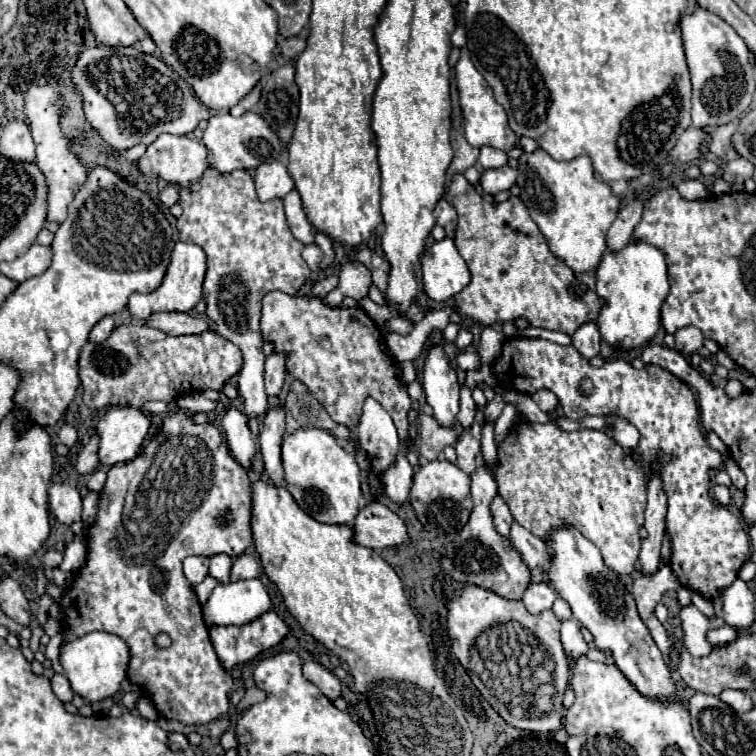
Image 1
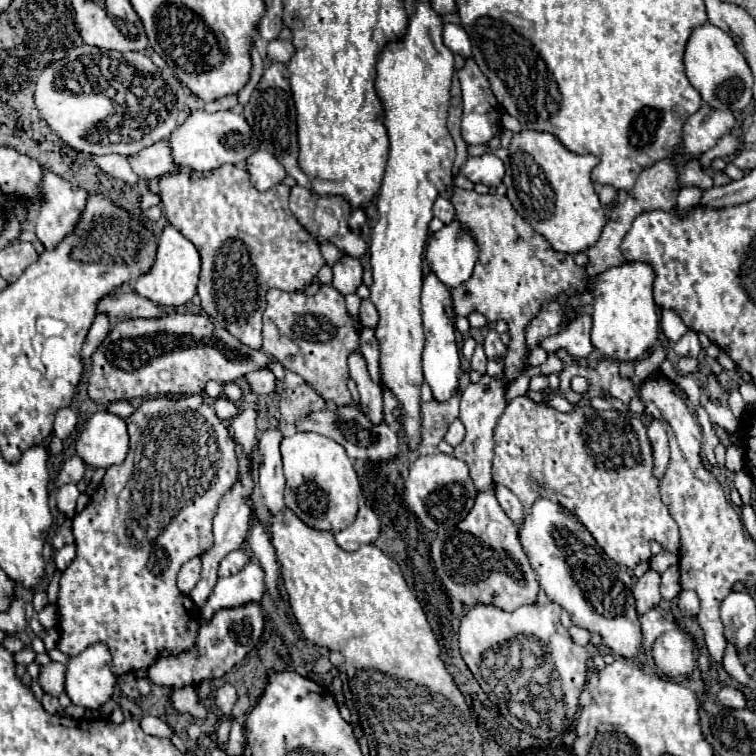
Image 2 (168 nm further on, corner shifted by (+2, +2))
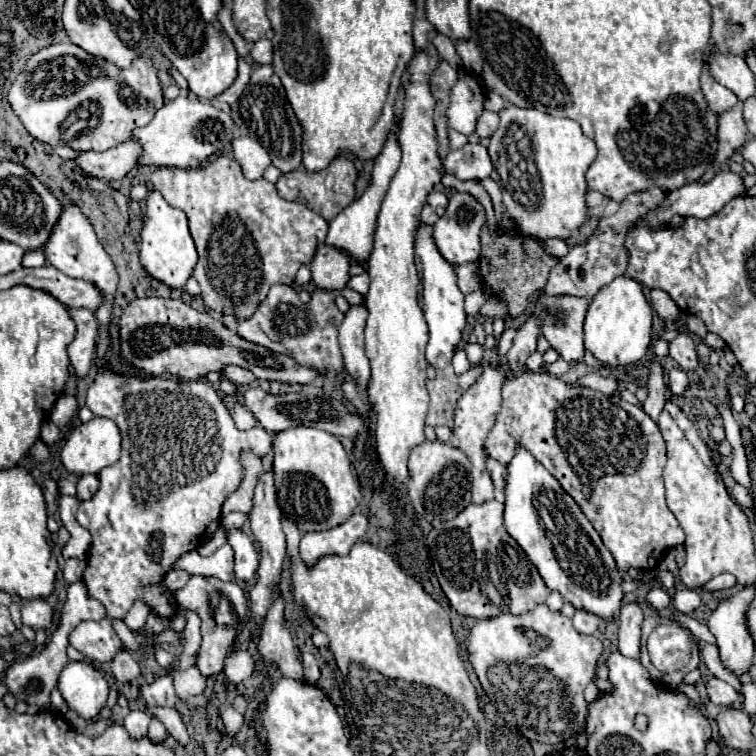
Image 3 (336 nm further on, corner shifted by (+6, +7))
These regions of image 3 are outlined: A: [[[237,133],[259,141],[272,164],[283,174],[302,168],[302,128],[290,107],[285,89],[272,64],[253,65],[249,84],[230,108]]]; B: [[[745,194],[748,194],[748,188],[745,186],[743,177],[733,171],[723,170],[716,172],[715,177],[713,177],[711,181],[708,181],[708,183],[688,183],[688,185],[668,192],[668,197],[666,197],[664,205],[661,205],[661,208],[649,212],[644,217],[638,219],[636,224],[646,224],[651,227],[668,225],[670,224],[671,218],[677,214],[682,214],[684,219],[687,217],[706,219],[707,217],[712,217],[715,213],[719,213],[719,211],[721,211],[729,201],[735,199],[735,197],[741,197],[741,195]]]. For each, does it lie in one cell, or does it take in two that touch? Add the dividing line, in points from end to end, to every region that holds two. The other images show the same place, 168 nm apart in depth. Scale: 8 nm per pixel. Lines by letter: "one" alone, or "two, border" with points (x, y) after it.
A: one
B: one

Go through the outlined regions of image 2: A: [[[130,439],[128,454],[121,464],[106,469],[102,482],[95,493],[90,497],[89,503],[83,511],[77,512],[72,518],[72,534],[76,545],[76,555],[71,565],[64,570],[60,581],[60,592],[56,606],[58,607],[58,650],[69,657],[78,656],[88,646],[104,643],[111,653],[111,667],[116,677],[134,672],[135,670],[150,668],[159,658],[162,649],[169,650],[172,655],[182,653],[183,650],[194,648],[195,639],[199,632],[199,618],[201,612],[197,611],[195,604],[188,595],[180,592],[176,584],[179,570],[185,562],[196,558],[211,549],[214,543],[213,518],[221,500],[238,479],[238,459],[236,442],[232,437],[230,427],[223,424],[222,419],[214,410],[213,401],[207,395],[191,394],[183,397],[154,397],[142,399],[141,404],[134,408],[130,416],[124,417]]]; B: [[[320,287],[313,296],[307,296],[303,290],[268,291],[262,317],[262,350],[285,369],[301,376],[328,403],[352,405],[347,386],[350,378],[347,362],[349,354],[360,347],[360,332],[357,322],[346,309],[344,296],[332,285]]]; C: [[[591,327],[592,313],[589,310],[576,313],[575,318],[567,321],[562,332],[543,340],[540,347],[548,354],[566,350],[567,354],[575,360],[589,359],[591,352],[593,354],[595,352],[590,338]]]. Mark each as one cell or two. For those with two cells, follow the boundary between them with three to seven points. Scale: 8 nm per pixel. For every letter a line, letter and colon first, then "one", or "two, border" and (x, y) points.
A: one
B: one
C: one

